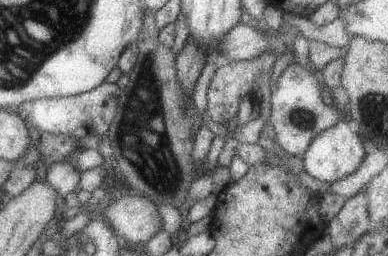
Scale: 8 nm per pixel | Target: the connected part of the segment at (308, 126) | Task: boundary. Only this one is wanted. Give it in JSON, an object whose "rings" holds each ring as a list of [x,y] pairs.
{"rings":[[[298,63],[288,65],[278,76],[276,90],[271,94],[271,114],[268,123],[276,133],[275,142],[284,152],[302,157],[320,132],[335,126],[345,117],[335,106],[328,106],[323,102],[324,90],[326,88],[314,74]]]}

